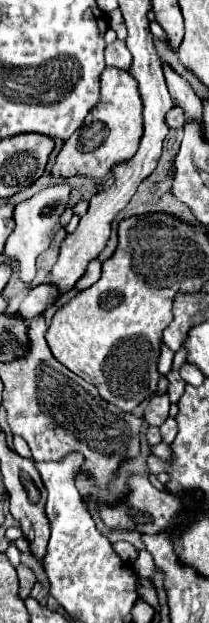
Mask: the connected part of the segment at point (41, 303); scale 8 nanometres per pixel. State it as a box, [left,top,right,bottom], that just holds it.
[17,282,55,320]

